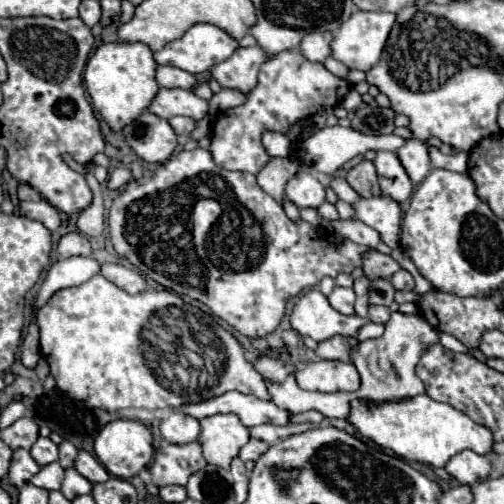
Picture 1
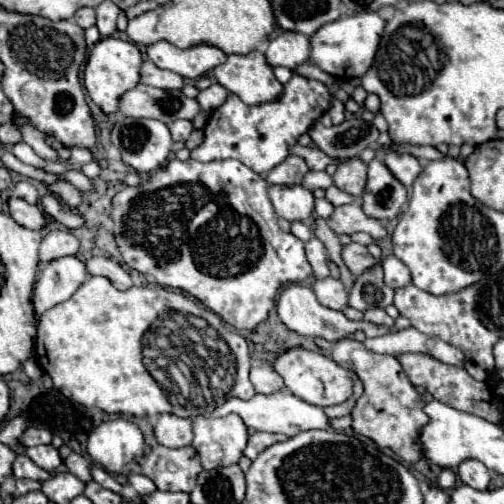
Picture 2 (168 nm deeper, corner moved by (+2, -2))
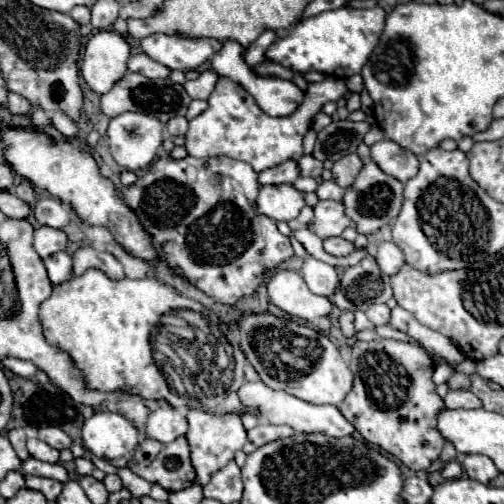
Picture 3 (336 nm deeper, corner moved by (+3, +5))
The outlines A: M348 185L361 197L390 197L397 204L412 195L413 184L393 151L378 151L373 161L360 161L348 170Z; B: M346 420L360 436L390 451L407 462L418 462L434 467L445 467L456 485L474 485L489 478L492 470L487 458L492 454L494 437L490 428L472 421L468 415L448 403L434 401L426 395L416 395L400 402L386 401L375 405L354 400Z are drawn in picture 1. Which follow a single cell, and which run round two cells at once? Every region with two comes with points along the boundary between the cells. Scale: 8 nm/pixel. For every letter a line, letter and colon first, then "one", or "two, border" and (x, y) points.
A: two, border (373, 161), (377, 178), (381, 195)
B: two, border (486, 456), (464, 449), (455, 454), (445, 466)

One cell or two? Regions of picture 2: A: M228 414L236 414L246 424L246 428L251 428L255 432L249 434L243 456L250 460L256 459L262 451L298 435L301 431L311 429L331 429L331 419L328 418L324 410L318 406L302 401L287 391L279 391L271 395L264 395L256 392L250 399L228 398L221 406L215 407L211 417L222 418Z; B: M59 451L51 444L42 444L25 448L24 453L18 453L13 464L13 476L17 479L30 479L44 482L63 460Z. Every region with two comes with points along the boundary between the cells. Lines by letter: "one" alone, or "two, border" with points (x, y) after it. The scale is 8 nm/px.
A: two, border (255, 432), (279, 432), (288, 437)
B: two, border (25, 452), (33, 462), (50, 474)

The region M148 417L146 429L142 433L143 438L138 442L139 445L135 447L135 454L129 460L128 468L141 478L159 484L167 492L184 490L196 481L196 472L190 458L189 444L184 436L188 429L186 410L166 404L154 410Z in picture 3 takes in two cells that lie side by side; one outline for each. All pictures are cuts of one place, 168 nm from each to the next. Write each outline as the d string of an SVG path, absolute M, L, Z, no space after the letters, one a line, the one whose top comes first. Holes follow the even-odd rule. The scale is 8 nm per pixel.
M171 405L160 406L147 418L143 436L163 443L173 442L187 433L188 422L186 410Z
M143 436L135 447L135 454L129 460L128 468L135 474L154 484L159 484L167 492L178 492L191 486L196 481L196 472L190 458L190 449L185 436L179 436L169 443L159 442Z

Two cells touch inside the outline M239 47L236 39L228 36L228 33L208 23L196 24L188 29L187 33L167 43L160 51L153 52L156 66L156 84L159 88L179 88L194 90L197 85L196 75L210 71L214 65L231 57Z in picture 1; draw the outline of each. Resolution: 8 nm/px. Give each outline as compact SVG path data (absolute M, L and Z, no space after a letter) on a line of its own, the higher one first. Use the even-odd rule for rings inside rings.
M200 23L188 29L180 39L175 39L175 41L167 43L160 51L153 52L153 57L157 65L173 65L173 67L178 67L178 69L196 76L210 71L214 65L231 57L238 47L239 43L236 39L228 36L228 33L217 28L216 25Z
M173 65L156 66L156 84L159 88L179 88L194 90L197 79L192 73L184 72Z

